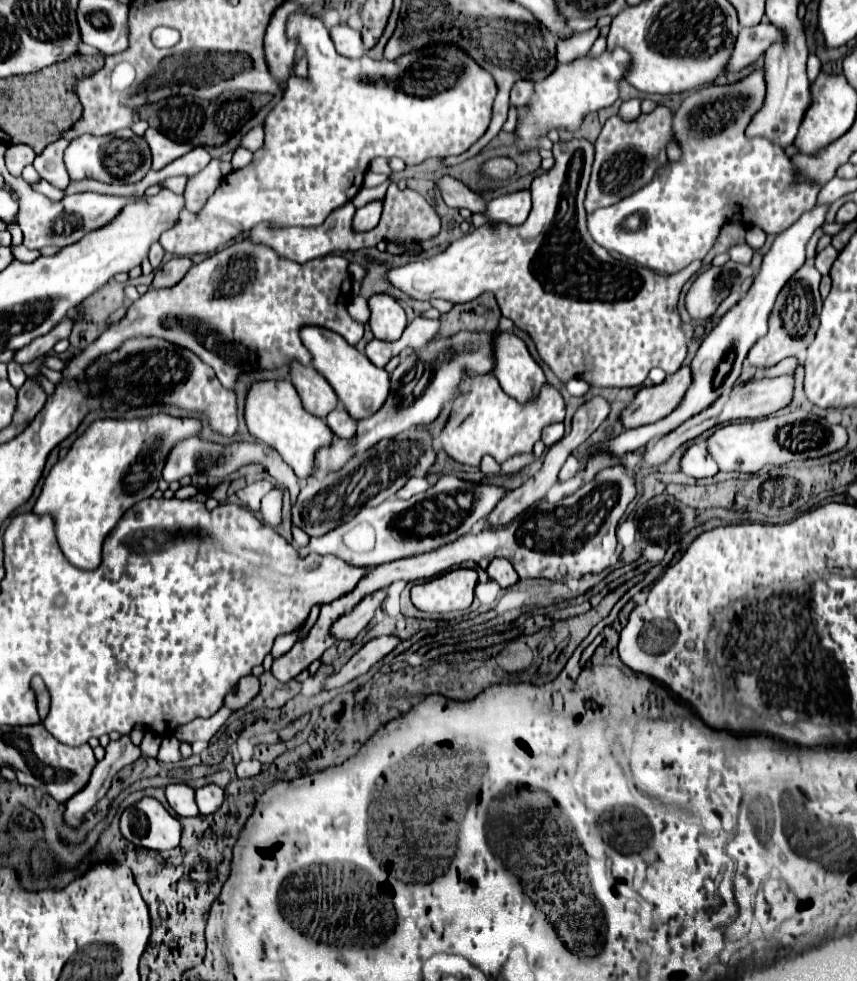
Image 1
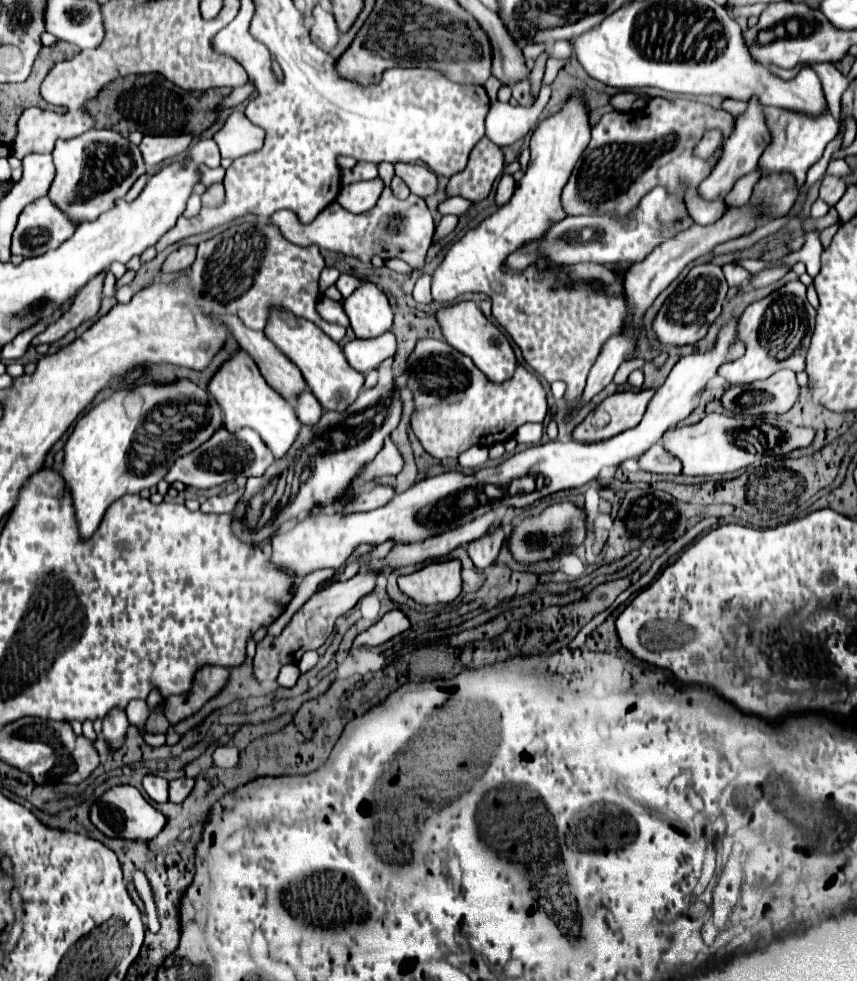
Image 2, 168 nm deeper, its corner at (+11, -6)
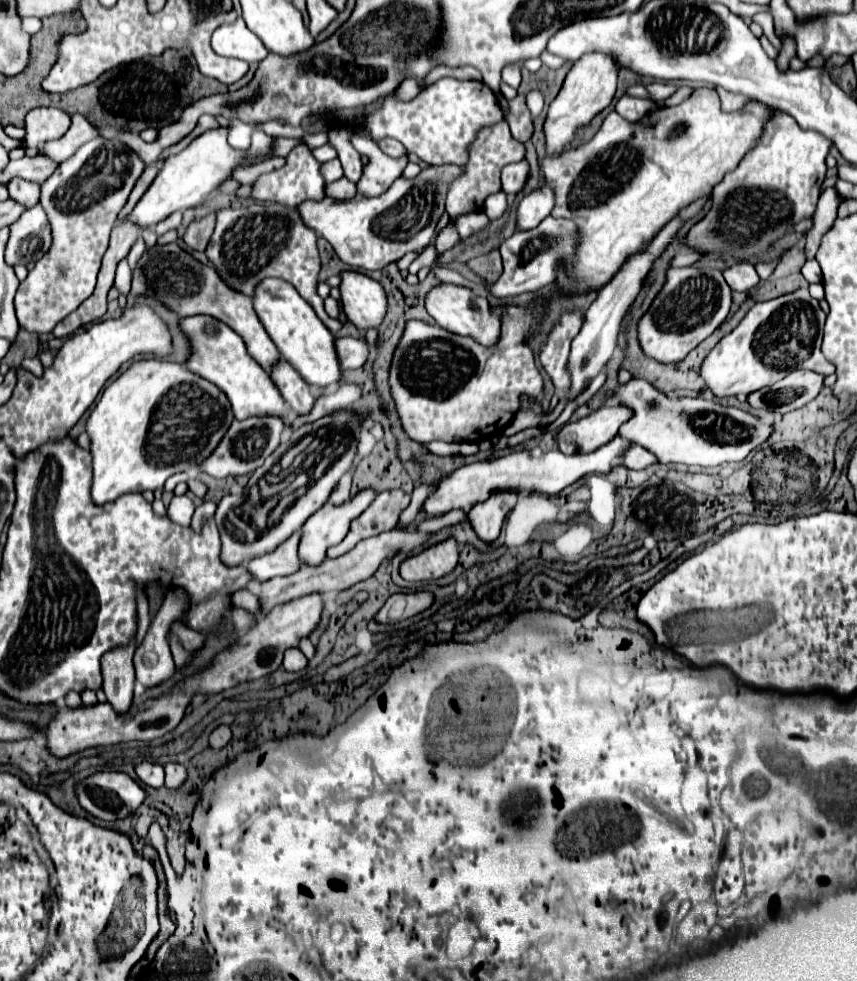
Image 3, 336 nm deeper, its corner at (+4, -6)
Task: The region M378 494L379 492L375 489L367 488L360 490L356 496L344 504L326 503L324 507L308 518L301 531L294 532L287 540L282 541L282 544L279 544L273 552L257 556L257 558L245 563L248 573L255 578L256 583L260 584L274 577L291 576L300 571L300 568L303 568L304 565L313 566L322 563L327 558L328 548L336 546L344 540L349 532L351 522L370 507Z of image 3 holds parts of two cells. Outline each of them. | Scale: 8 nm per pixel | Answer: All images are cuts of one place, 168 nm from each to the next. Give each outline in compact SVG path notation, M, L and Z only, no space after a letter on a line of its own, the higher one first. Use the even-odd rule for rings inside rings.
M367 488L360 490L356 496L344 504L334 505L326 503L324 507L315 512L315 514L304 523L304 527L301 528L302 537L299 544L300 560L303 560L307 566L322 563L322 561L327 558L326 552L328 548L336 546L336 544L344 540L344 537L349 532L351 522L370 507L370 504L375 501L378 494L379 492L375 489Z
M296 531L287 540L282 541L273 552L257 556L245 563L248 573L260 584L274 577L291 576L303 568L305 562L300 560L299 544L301 531Z

